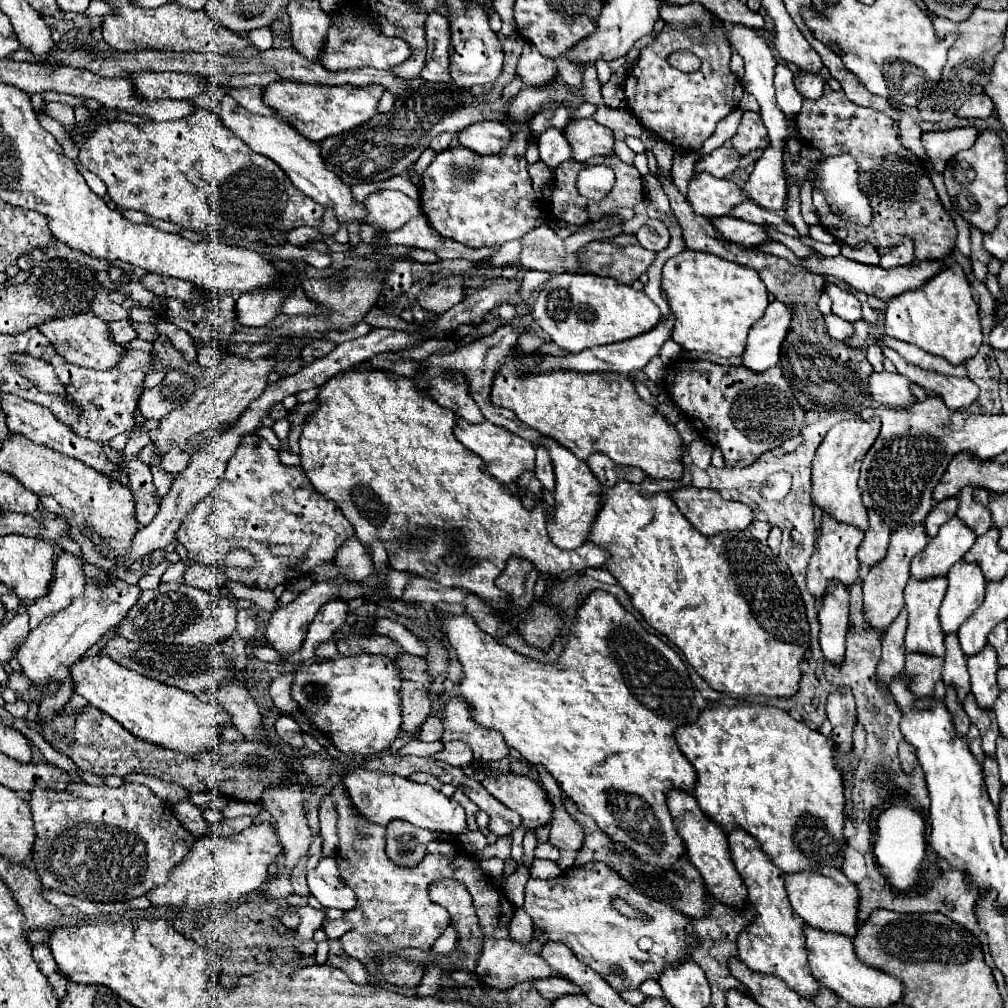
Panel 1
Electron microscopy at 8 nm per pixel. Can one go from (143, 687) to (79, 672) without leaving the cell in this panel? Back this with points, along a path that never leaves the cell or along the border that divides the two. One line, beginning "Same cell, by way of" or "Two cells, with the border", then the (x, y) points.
Same cell, by way of (127, 674), (102, 679), (90, 669)

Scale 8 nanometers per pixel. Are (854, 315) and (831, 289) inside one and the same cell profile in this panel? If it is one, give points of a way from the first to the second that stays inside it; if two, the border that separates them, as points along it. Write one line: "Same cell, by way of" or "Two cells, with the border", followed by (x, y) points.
Same cell, by way of (845, 310)

